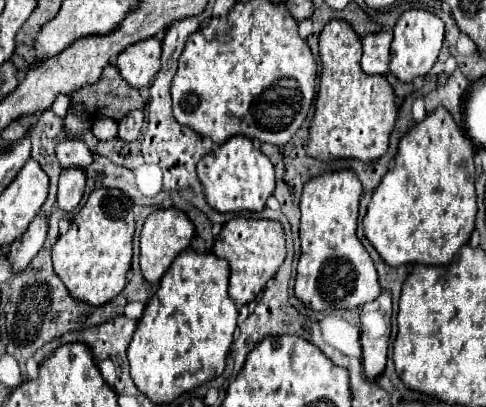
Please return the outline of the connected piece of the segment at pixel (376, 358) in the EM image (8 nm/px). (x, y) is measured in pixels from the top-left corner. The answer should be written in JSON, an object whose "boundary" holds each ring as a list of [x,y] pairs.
{"boundary":[[[384,290],[382,296],[368,302],[360,310],[360,340],[362,340],[362,366],[366,378],[376,382],[376,378],[384,372],[386,354],[388,354],[388,338],[390,338],[390,292]]]}

